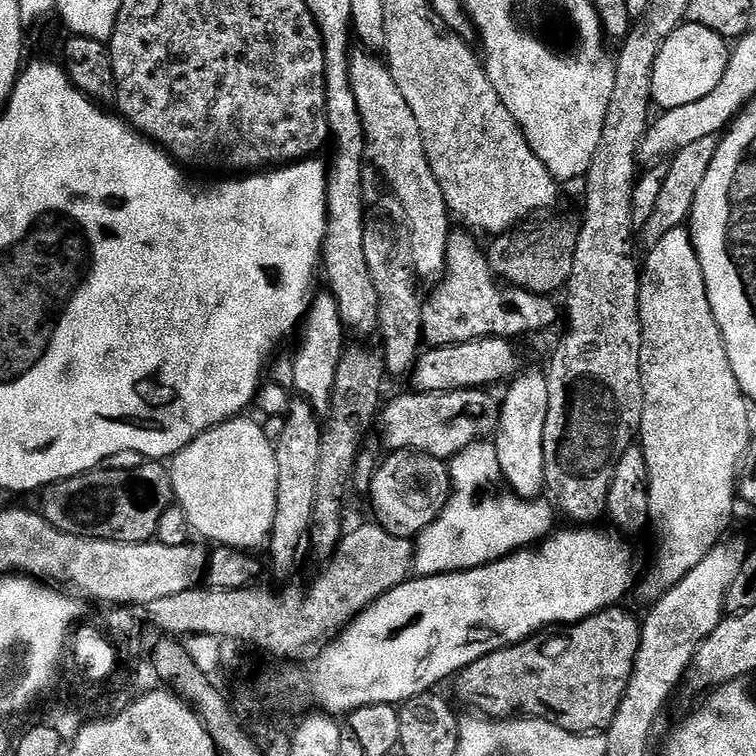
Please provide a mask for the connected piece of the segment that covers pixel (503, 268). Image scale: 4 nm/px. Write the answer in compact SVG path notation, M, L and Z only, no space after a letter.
M544 220L533 228L524 227L528 226L501 232L492 245L487 245L488 267L505 285L521 288L534 296L556 294L567 285L574 270L577 225L568 220Z

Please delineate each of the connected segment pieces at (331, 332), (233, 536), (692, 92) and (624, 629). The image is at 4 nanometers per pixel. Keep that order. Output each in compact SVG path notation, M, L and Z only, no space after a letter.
M330 294L317 295L299 329L300 345L292 360L292 384L295 395L308 403L318 414L327 413L334 394L334 374L338 374L338 362L344 357L346 329L338 314L338 302Z
M237 418L218 424L190 442L170 460L172 494L175 503L186 510L190 526L197 537L205 536L216 546L263 549L267 545L274 526L274 510L278 502L278 466L273 441L252 420Z
M687 22L681 24L678 30L674 30L674 34L670 34L670 38L666 38L654 62L653 101L661 109L667 110L698 102L698 98L706 98L706 94L710 94L710 90L718 86L728 65L729 55L729 45L723 36L714 34L714 30L706 30L706 26Z
M613 606L602 612L595 612L593 616L587 616L577 624L570 624L559 630L537 632L529 640L486 654L478 658L478 662L470 662L470 666L457 672L454 677L456 696L472 707L469 709L494 720L531 718L550 722L569 734L607 733L634 670L641 627L641 621L635 620L624 606Z

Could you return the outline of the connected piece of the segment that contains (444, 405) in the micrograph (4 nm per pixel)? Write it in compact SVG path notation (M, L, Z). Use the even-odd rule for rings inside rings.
M463 388L457 392L418 392L408 390L405 396L396 396L383 405L379 413L379 423L384 423L385 449L401 452L402 450L418 450L428 452L434 458L445 462L451 461L462 450L472 444L478 444L495 437L500 426L500 404L491 396L491 391L478 388Z

